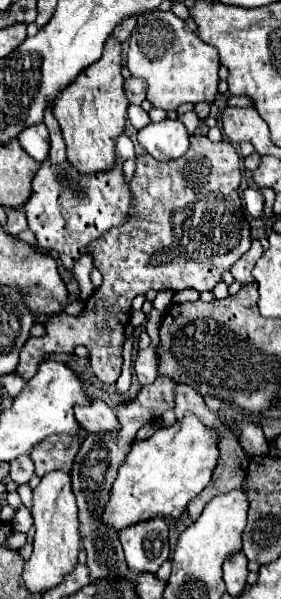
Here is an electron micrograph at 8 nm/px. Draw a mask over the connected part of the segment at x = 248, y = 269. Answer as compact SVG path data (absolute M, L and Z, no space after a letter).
M257 239L251 241L251 249L239 259L233 263L231 267L231 273L237 281L241 281L243 285L245 283L251 283L253 281L253 267L257 263L257 259L263 255L263 249L261 249L261 243Z

